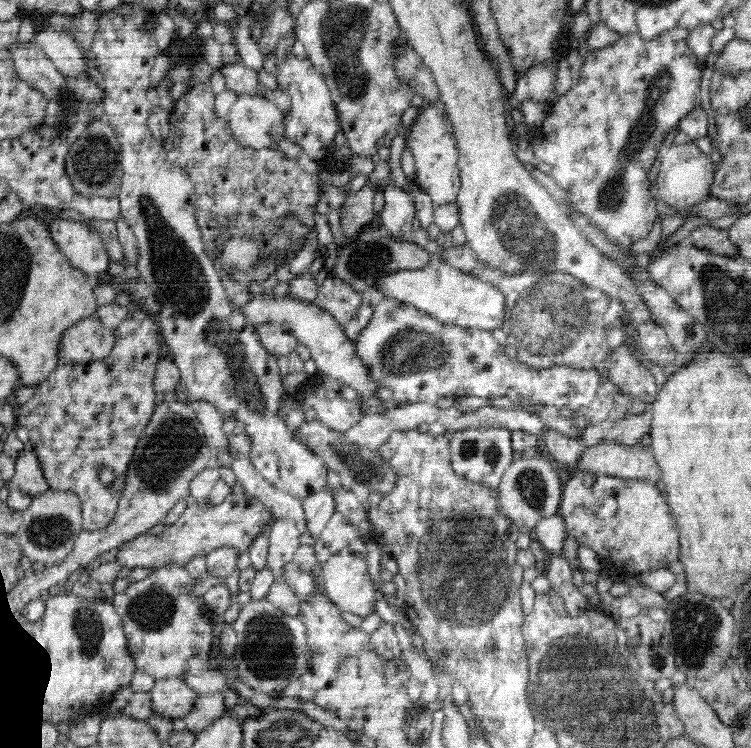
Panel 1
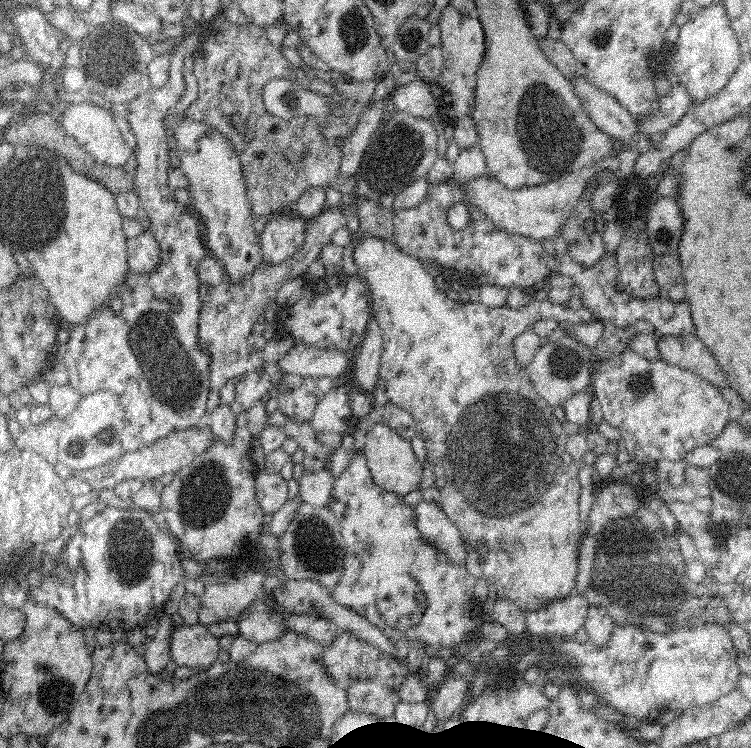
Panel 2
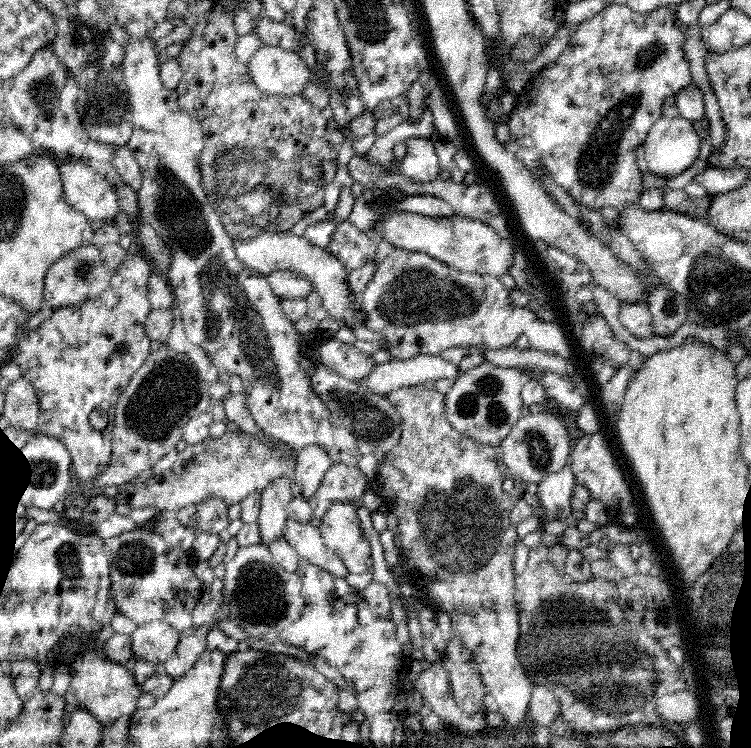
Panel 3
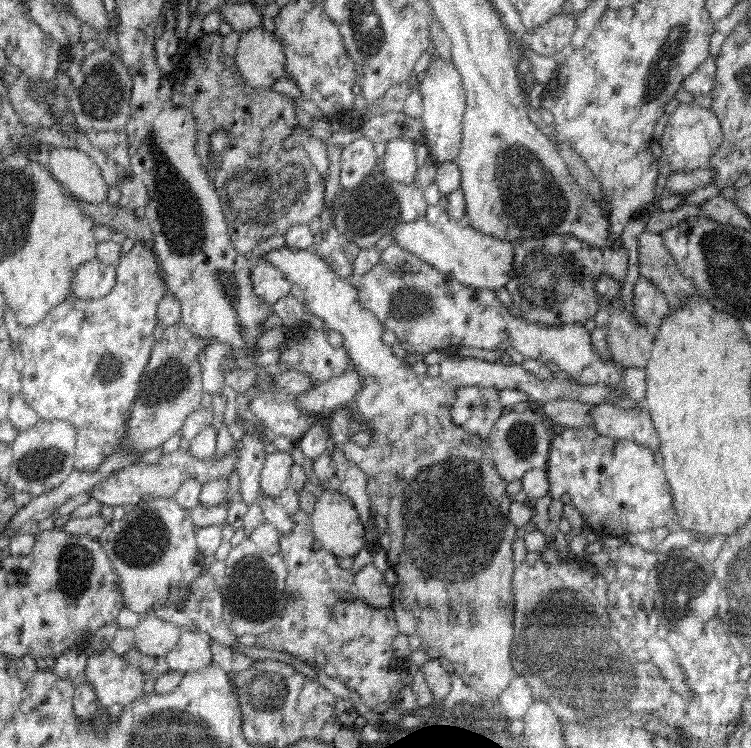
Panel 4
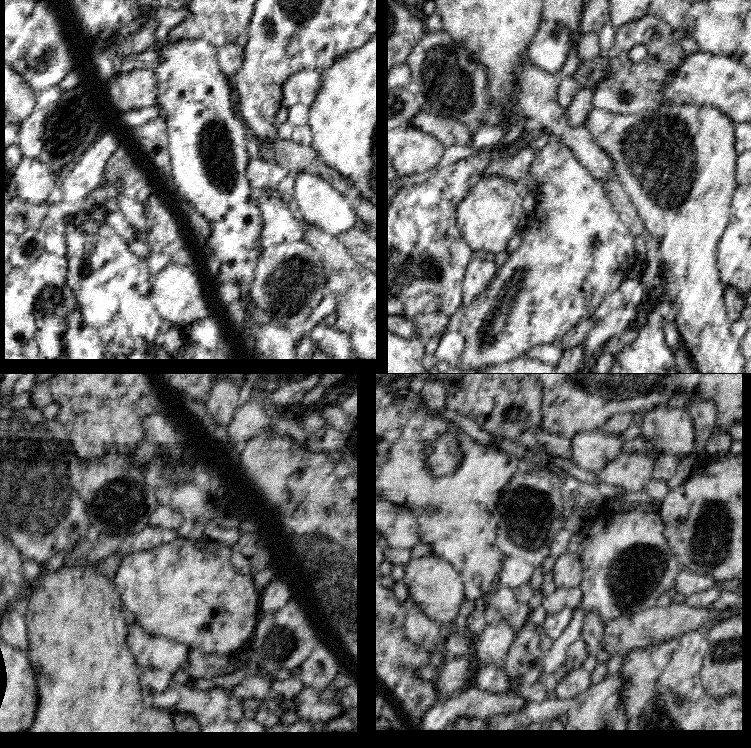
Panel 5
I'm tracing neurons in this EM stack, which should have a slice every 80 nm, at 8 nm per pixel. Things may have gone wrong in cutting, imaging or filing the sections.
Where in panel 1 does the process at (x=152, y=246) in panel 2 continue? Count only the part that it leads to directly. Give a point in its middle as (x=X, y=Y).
(x=87, y=342)

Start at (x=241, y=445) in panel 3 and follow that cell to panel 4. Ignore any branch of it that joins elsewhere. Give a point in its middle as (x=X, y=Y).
(x=140, y=481)

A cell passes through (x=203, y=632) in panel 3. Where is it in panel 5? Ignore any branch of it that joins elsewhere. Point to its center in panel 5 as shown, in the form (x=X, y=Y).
(x=592, y=450)

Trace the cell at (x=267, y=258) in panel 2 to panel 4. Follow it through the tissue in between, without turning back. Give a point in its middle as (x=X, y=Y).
(x=271, y=285)

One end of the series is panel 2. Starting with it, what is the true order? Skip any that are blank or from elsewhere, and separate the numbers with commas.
2, 5, 4, 1, 3

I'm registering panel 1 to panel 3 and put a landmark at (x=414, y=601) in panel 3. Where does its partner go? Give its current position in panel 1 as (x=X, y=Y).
(x=421, y=650)

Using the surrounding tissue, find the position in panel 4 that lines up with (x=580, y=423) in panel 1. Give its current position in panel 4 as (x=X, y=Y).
(x=574, y=382)

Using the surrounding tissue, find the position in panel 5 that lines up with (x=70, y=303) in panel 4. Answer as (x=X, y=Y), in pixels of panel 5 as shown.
(x=340, y=65)

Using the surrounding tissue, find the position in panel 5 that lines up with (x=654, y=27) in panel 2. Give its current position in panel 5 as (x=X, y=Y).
(x=539, y=247)

